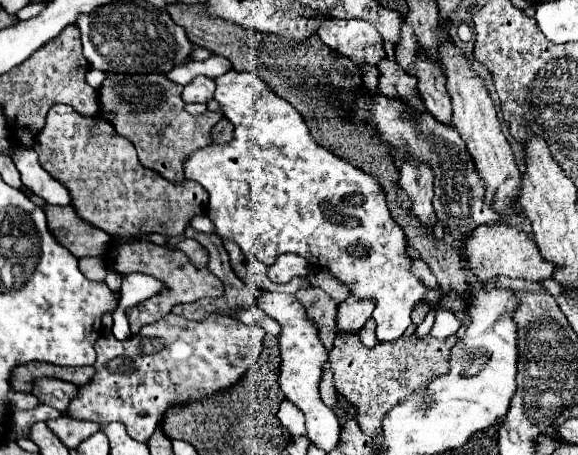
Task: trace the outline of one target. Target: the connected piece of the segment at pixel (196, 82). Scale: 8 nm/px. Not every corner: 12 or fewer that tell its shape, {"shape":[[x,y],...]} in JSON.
{"shape":[[196,77],[184,85],[184,103],[206,103],[214,97],[214,81]]}

